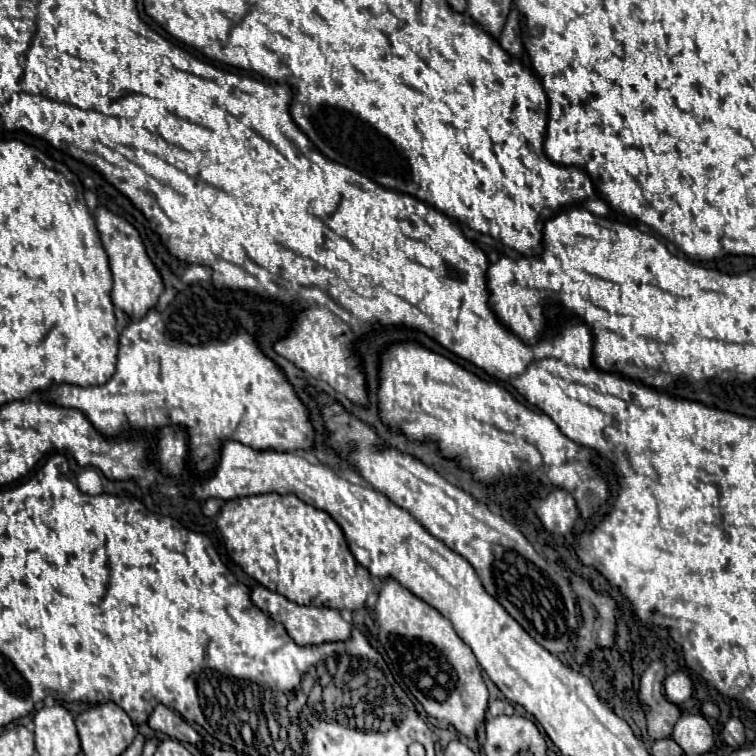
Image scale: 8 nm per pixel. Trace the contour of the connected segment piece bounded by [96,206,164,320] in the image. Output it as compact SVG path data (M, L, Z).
M102 206L96 210L96 228L100 234L102 246L110 258L110 270L112 270L112 278L114 278L114 288L112 288L114 306L120 308L122 312L126 312L132 320L144 318L156 306L160 294L164 292L164 284L144 250L140 234L124 218L114 216L112 212L108 212Z

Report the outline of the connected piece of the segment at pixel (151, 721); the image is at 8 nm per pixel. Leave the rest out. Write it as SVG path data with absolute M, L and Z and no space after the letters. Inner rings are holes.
M162 704L156 706L156 710L148 718L148 726L152 730L168 734L170 738L176 738L176 740L180 740L184 744L190 744L196 750L202 750L202 744L204 744L202 736L180 714L172 712L170 708L166 708Z

